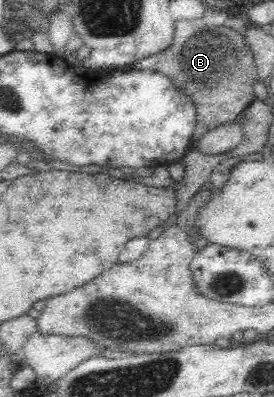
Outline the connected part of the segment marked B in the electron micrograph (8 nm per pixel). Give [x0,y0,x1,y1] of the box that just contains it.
[122,19,257,146]

